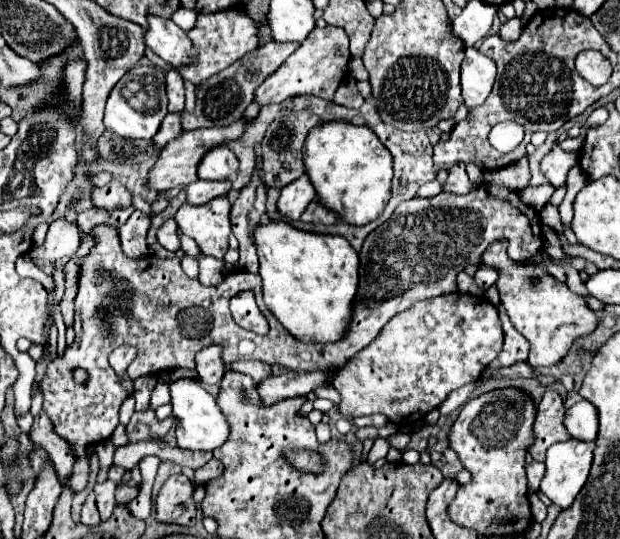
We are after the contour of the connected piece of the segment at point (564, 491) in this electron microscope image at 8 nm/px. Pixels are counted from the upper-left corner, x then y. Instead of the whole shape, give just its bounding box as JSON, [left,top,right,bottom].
[540,440,594,510]

